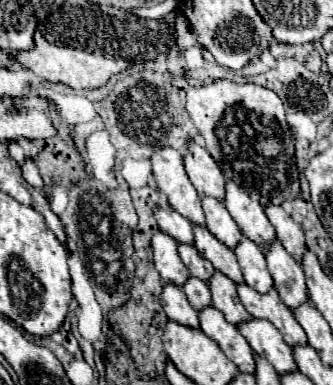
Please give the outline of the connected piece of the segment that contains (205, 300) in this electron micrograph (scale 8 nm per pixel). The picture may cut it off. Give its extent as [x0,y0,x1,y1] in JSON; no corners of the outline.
[182,275,212,311]

